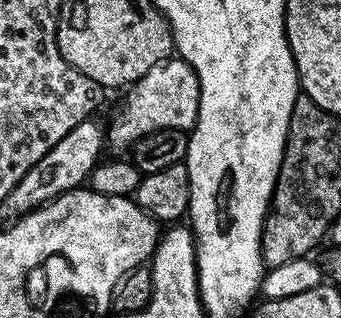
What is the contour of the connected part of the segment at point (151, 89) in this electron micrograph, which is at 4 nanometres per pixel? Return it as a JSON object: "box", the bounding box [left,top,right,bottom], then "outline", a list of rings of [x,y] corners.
{"box":[107,57,199,153],"outline":[[[170,57],[168,59],[163,60],[159,65],[155,65],[151,69],[147,69],[147,73],[144,75],[142,79],[137,80],[136,83],[132,84],[124,92],[125,100],[121,103],[121,108],[117,111],[117,116],[114,117],[110,123],[107,123],[107,143],[110,148],[114,147],[114,152],[121,153],[121,150],[132,148],[133,143],[136,139],[143,138],[147,133],[155,133],[159,129],[163,129],[164,127],[179,127],[182,129],[191,129],[195,125],[195,121],[197,120],[197,114],[199,113],[199,77],[195,77],[195,69],[191,69],[191,65],[187,65],[187,61],[183,61],[180,57]]]}

